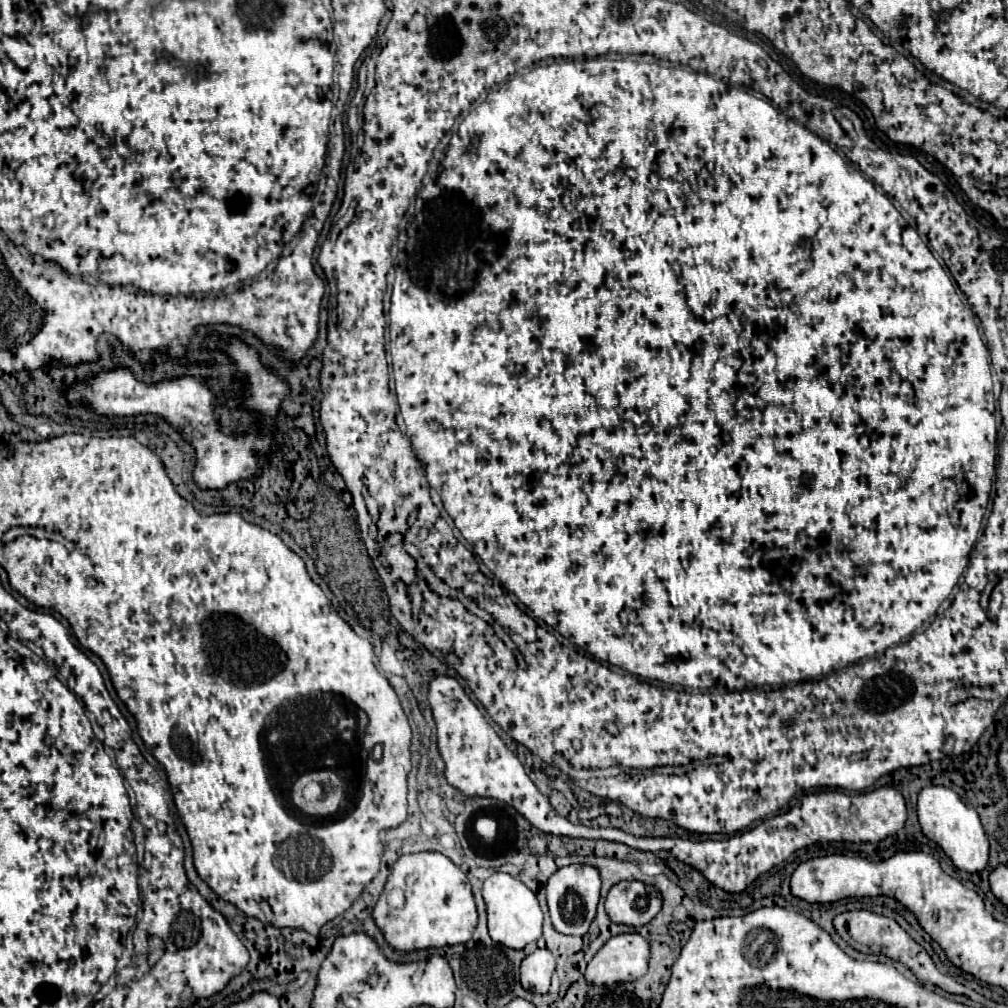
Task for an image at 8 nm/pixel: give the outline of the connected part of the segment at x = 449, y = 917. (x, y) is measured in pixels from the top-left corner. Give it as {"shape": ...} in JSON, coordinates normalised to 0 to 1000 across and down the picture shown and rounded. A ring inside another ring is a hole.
{"shape":[[[418,844],[400,848],[390,858],[378,892],[370,902],[370,910],[386,938],[396,943],[410,943],[465,934],[473,920],[473,898],[467,886],[467,876],[457,860],[439,846]],[[392,880],[402,888],[402,898],[398,902],[390,902],[384,896],[384,888]]]}

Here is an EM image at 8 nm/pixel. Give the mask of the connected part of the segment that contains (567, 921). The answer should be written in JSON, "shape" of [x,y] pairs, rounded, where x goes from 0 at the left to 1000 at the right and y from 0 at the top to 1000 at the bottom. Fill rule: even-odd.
{"shape":[[[568,856],[553,862],[543,874],[543,898],[549,920],[559,928],[580,928],[590,910],[594,886],[596,886],[596,868],[592,860]]]}

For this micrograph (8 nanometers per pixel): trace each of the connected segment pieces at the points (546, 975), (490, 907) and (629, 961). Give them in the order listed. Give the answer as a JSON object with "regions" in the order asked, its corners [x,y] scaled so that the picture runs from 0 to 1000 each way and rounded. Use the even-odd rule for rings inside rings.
{"regions":[[[[531,941],[517,955],[517,977],[529,985],[543,985],[547,965],[551,963],[551,949],[545,941]]],[[[489,866],[481,876],[479,876],[479,892],[483,898],[483,910],[485,910],[485,928],[489,934],[509,939],[509,941],[519,941],[523,936],[529,936],[537,930],[537,920],[539,920],[539,904],[535,900],[535,894],[531,886],[517,876],[515,872],[507,870],[505,866]]],[[[618,926],[606,930],[584,953],[580,969],[586,975],[630,973],[642,965],[644,934],[634,926]]]]}

